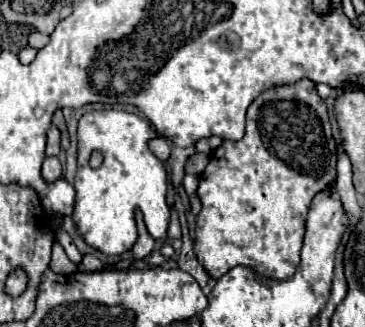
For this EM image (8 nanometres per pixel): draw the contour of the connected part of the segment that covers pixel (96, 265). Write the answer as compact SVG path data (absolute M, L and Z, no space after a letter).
M84 255L82 257L82 263L80 263L80 269L82 271L100 271L100 269L104 269L106 267L106 263L102 263L98 257L94 257L94 255Z

